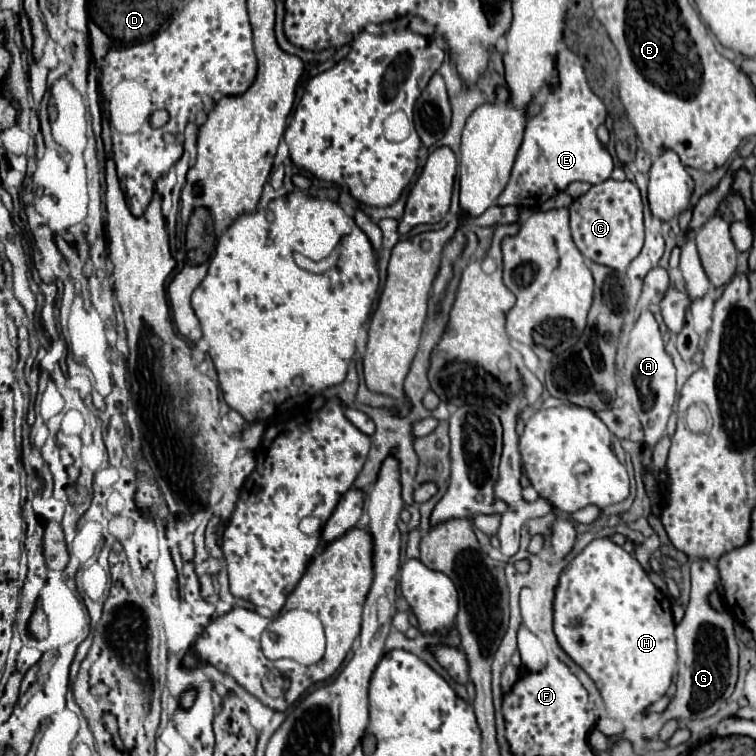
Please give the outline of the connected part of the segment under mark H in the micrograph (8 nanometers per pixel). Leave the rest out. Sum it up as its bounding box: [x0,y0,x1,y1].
[553,537,677,721]

